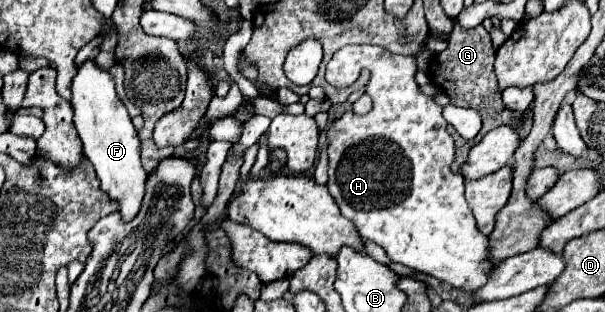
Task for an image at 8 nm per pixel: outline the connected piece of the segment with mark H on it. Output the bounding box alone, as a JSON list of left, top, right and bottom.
[325,45,491,292]

